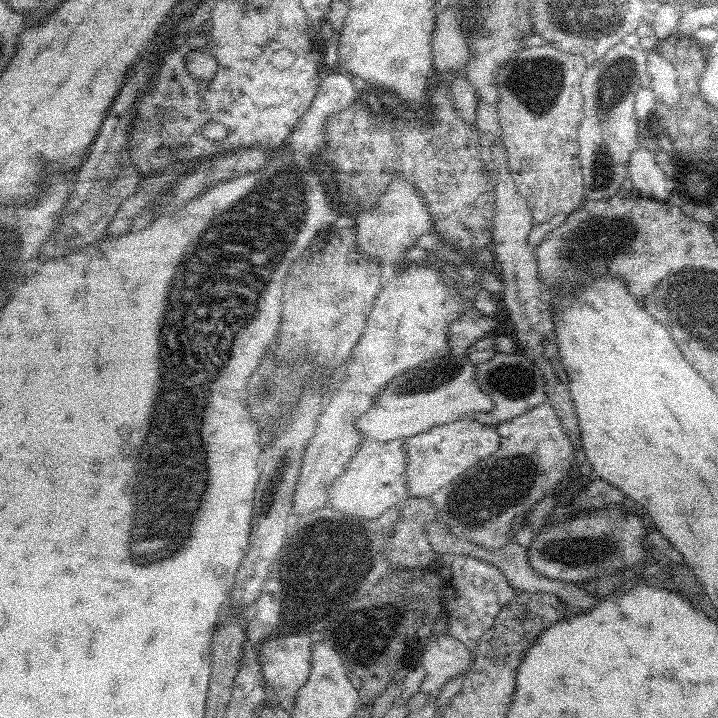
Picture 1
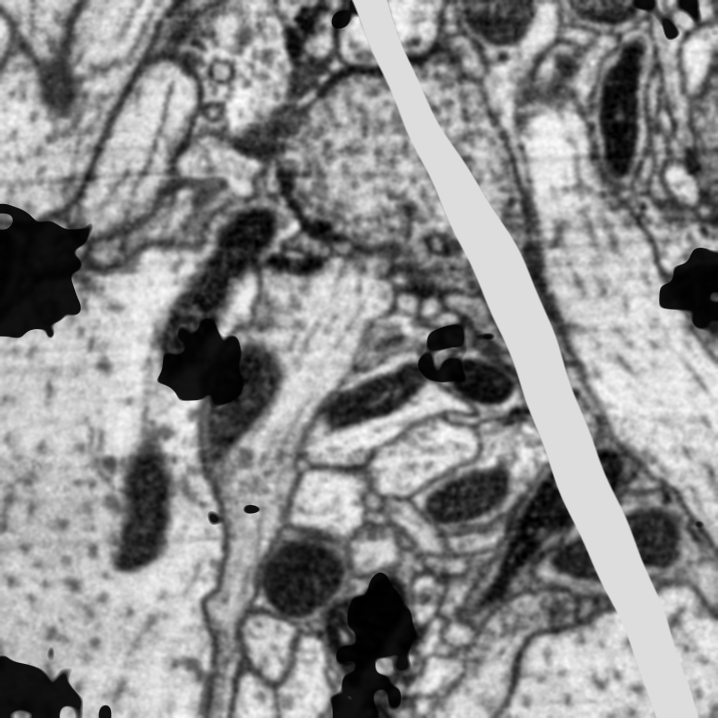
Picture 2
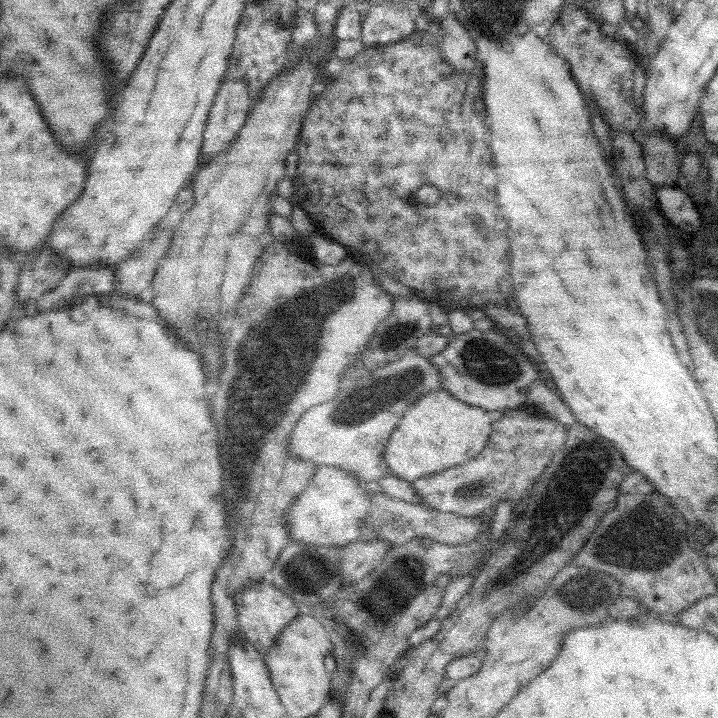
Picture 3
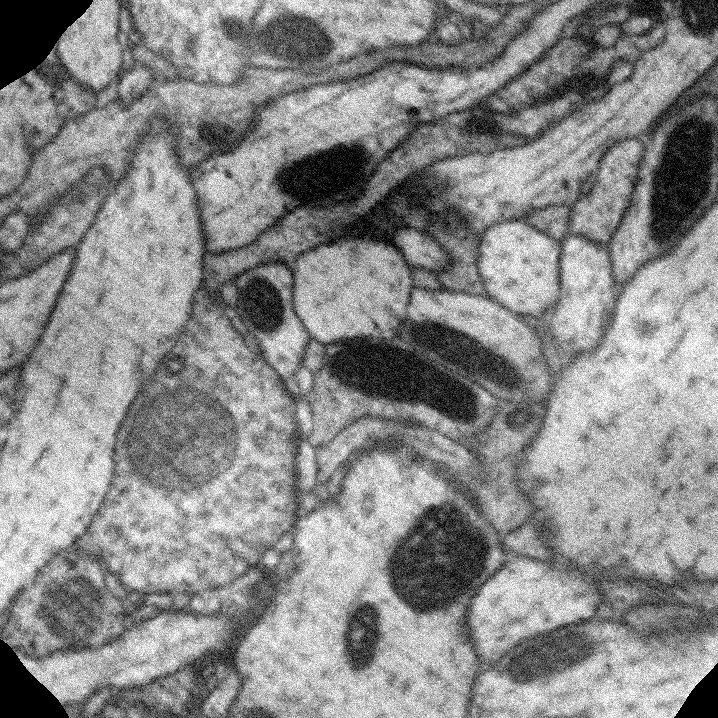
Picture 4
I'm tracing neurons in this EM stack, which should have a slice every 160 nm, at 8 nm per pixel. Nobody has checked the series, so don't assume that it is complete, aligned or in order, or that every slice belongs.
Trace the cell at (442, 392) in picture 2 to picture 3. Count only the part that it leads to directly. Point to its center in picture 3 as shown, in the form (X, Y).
(352, 433)

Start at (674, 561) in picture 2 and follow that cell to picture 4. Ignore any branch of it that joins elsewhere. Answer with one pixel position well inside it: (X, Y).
(200, 29)

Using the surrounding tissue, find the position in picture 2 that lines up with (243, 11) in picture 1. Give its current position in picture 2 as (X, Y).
(228, 17)

